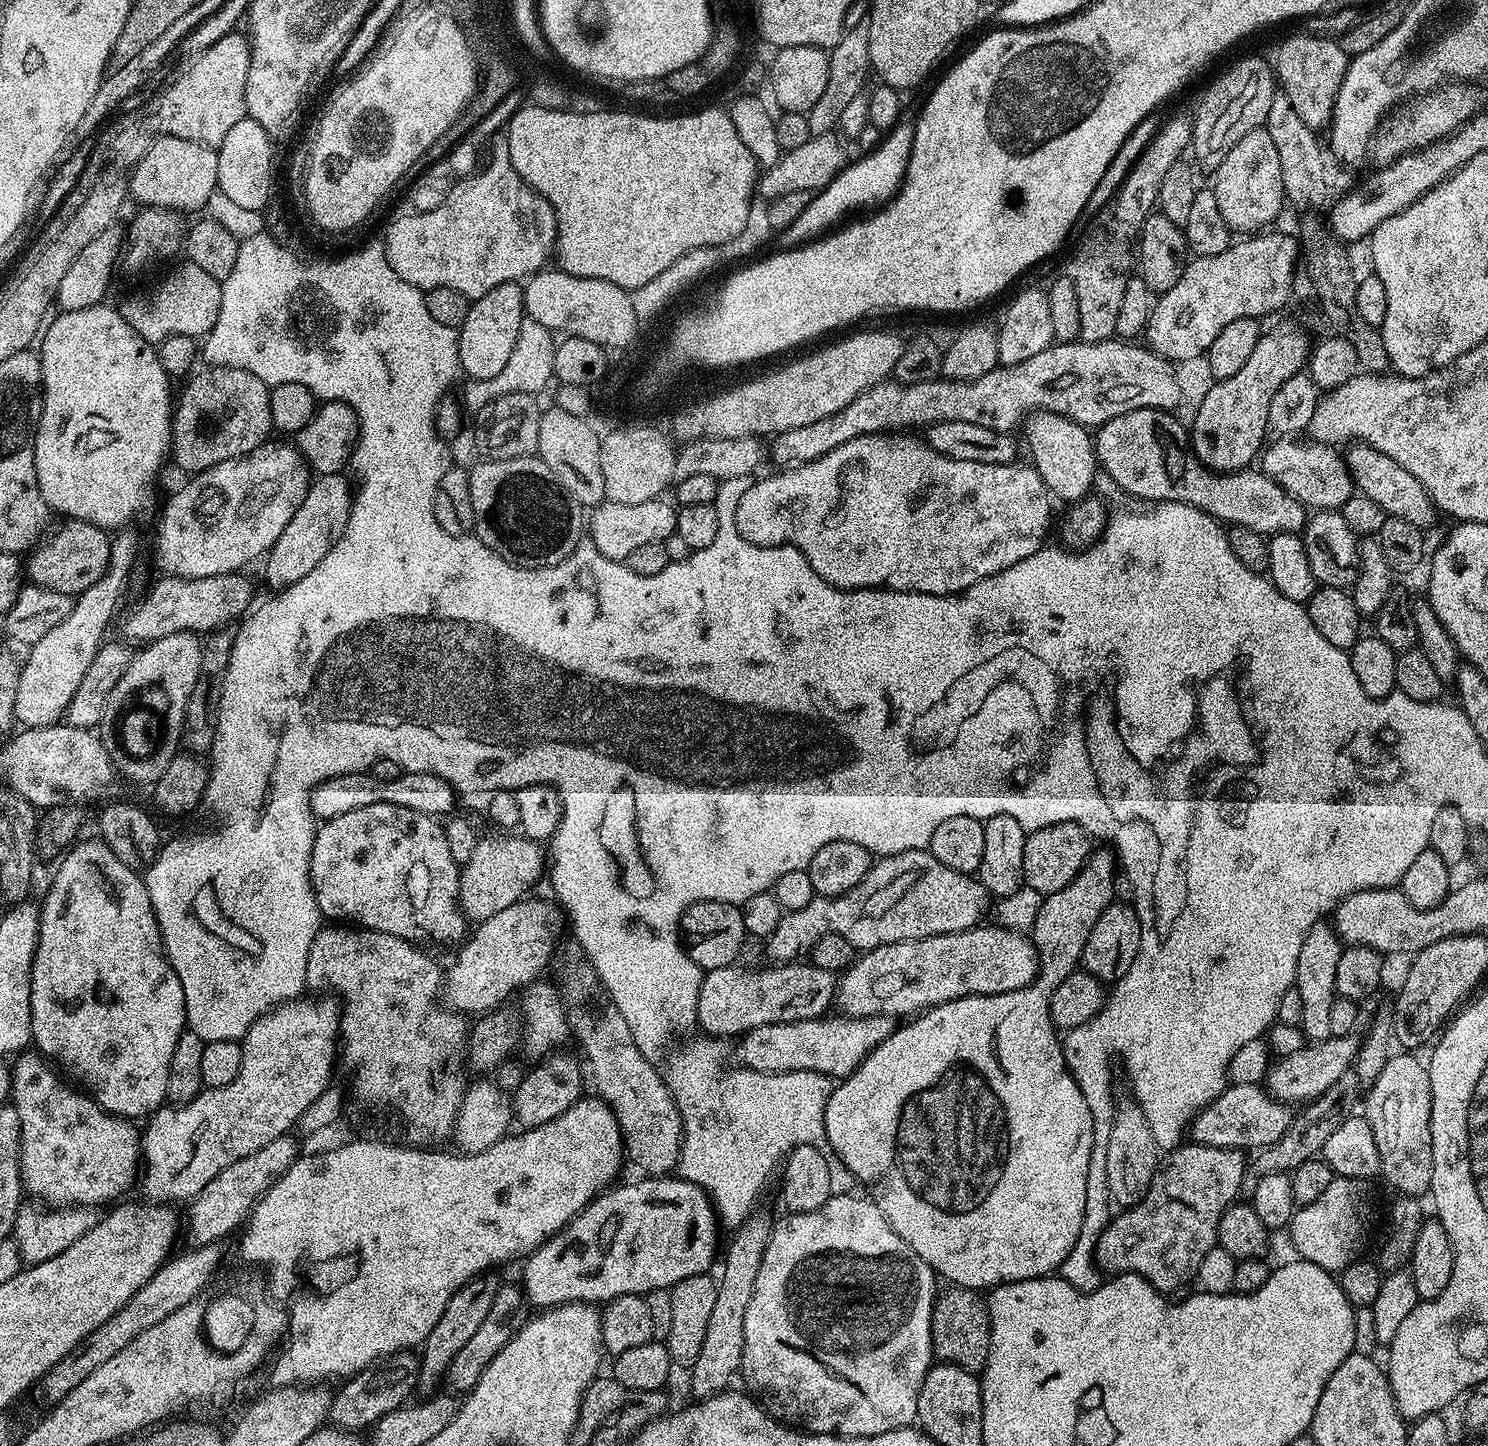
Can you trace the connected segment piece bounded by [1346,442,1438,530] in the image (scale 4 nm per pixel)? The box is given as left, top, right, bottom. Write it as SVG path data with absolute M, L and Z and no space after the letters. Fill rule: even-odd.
M1356 442L1349 448L1352 449L1346 452L1346 463L1355 491L1370 498L1370 502L1378 502L1385 517L1406 518L1406 522L1418 526L1421 530L1428 530L1435 522L1436 516L1438 517L1438 509L1422 482L1418 482L1418 478L1414 478L1410 470L1402 470L1402 466L1394 462L1394 458L1386 458L1386 454L1374 450L1369 444Z

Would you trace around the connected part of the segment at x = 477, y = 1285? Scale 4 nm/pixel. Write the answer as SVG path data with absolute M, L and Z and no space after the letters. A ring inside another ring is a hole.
M481 1274L472 1280L467 1280L456 1293L446 1302L446 1310L442 1310L442 1318L438 1318L438 1326L430 1330L430 1334L425 1338L422 1345L422 1355L420 1356L420 1375L418 1388L424 1394L432 1394L445 1379L450 1362L454 1362L458 1350L474 1338L478 1326L482 1326L482 1321L486 1318L486 1313L490 1311L490 1306L494 1306L494 1298L498 1281L492 1274Z

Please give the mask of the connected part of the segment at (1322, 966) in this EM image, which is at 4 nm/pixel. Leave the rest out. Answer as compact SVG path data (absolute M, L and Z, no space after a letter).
M1331 923L1315 924L1306 934L1306 942L1302 942L1302 950L1298 953L1295 987L1302 998L1302 1018L1299 1029L1305 1041L1317 1044L1330 1039L1330 1009L1338 998L1334 978L1338 975L1338 958L1343 954L1345 945Z

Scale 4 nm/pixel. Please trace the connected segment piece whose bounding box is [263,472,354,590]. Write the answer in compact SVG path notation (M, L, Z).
M335 472L325 476L317 475L309 483L306 498L302 498L302 506L294 510L294 518L286 525L286 530L278 534L278 542L266 554L264 564L264 580L272 590L289 588L294 582L306 578L326 554L342 538L346 530L348 515L352 512L353 485L348 485L347 475Z

